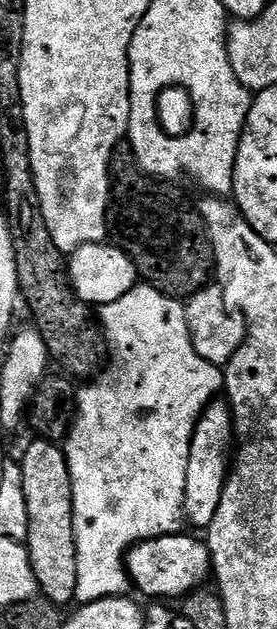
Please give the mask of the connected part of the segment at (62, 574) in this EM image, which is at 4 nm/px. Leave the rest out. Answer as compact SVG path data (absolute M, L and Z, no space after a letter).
M50 440L34 441L28 444L19 462L28 513L25 545L38 593L53 605L66 608L75 602L77 592L77 544L73 528L73 488L69 464L62 445Z

